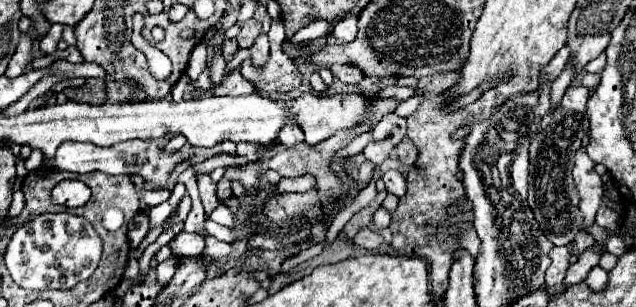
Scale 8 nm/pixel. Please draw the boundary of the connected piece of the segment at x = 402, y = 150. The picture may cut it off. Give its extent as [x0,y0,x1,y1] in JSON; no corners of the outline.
[396,138,418,166]

